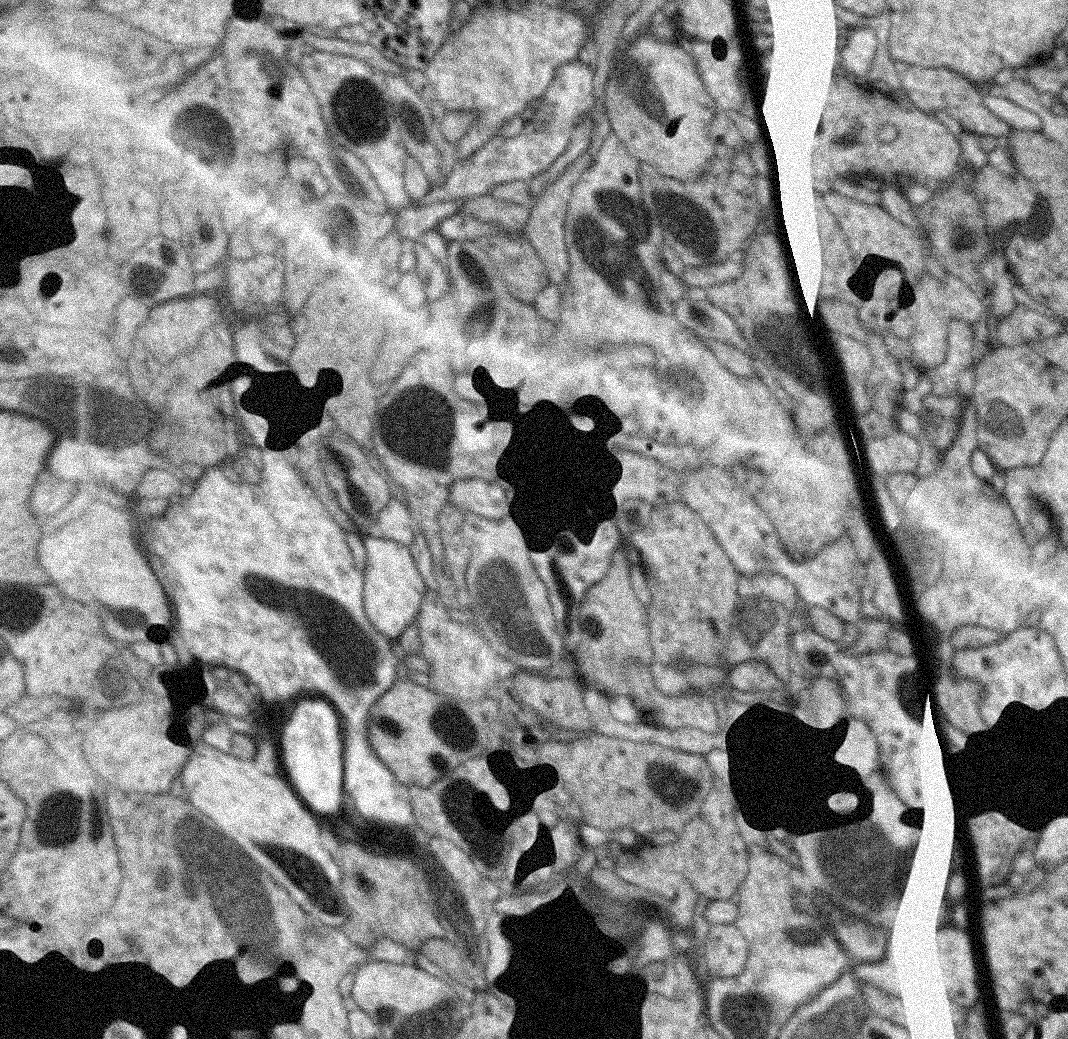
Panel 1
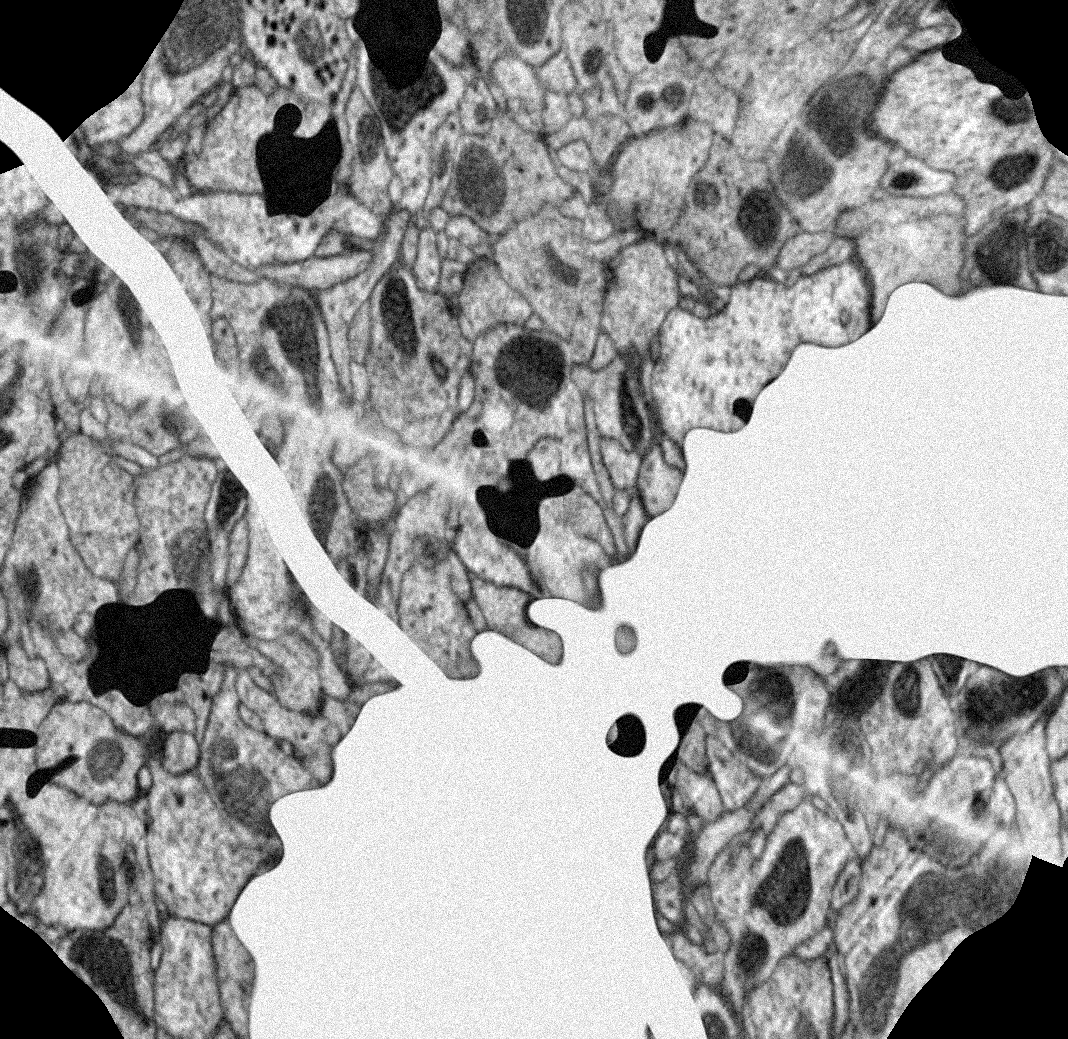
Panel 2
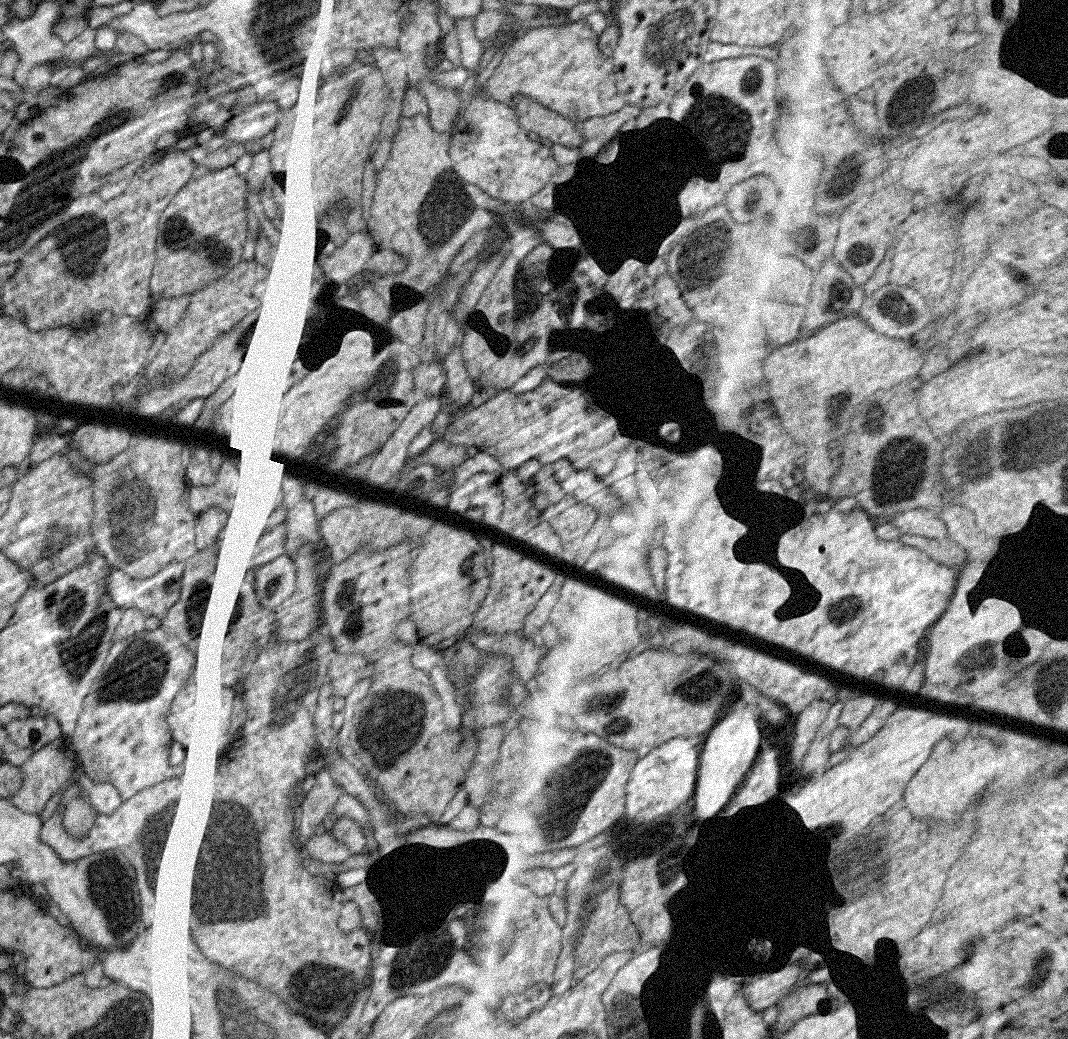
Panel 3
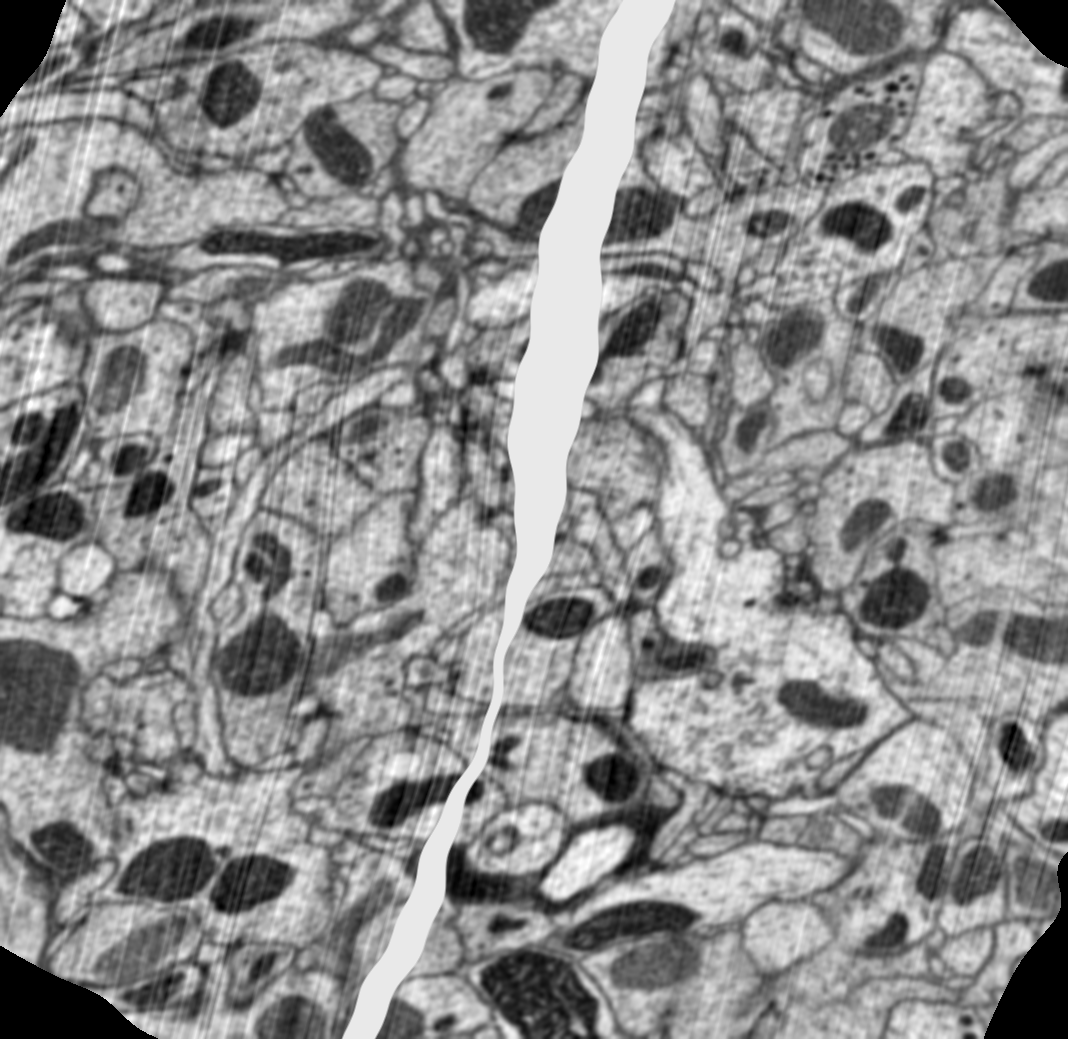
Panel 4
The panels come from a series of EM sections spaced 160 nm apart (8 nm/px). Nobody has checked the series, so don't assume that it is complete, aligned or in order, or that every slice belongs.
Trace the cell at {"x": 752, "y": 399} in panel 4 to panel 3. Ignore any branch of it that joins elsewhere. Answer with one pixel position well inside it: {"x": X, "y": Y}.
{"x": 666, "y": 298}

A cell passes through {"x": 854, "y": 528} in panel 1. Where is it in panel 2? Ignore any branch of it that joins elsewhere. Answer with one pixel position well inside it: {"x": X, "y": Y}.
{"x": 297, "y": 683}

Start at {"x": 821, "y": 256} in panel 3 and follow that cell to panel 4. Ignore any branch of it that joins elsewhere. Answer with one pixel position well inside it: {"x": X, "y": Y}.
{"x": 911, "y": 324}

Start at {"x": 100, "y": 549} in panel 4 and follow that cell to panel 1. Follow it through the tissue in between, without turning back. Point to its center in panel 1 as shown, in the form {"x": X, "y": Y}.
{"x": 853, "y": 750}

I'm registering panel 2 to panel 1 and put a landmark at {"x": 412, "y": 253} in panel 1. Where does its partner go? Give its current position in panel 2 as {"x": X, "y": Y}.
{"x": 435, "y": 235}

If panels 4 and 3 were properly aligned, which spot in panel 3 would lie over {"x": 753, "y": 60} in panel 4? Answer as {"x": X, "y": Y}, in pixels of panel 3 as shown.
{"x": 517, "y": 32}

